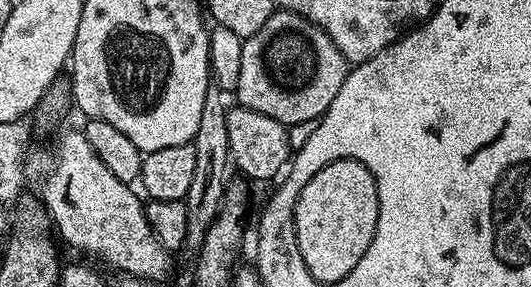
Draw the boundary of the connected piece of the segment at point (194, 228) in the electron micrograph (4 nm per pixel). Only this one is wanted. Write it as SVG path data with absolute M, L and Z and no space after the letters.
M210 84L205 92L204 106L200 113L199 126L196 129L191 145L195 152L195 170L192 186L184 198L186 206L186 233L183 248L191 253L197 252L203 243L208 227L214 222L221 205L223 191L226 186L226 167L229 168L230 148L228 147L227 111L233 108L236 101L235 92L224 91L215 84Z

